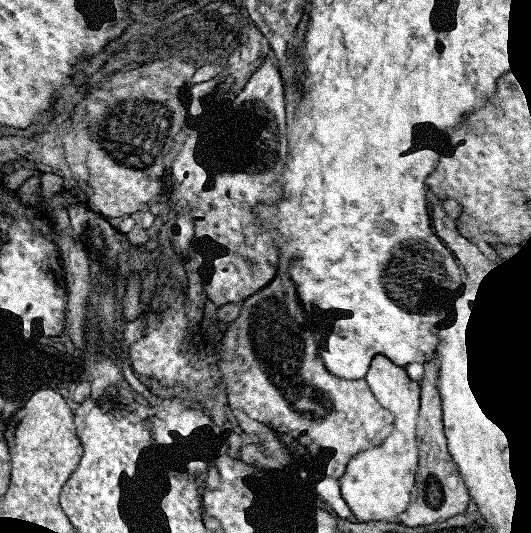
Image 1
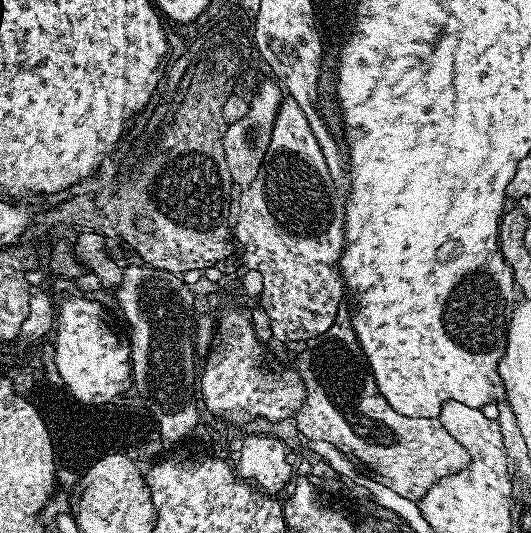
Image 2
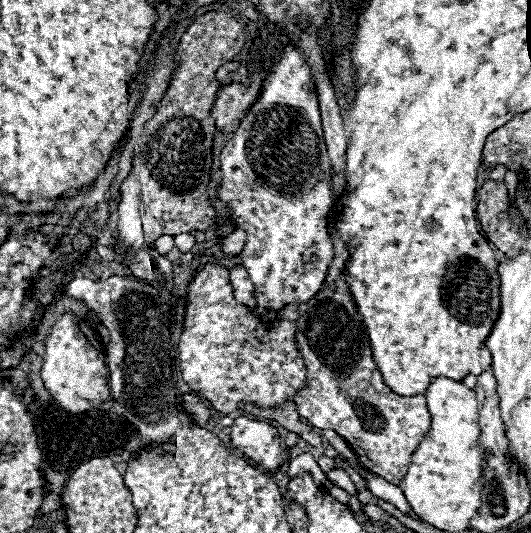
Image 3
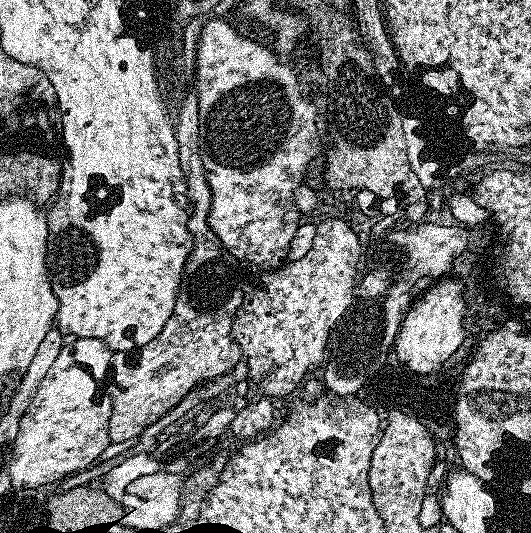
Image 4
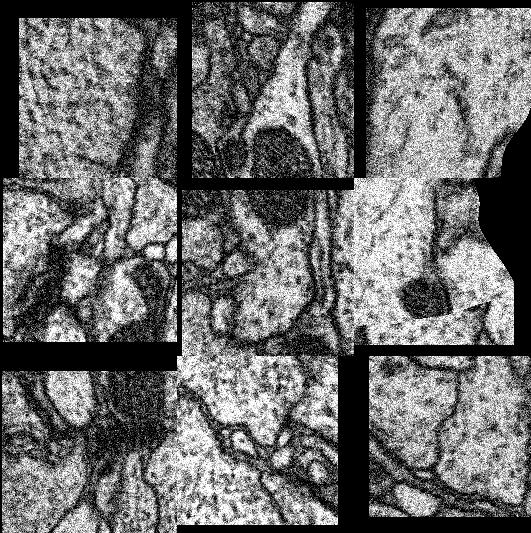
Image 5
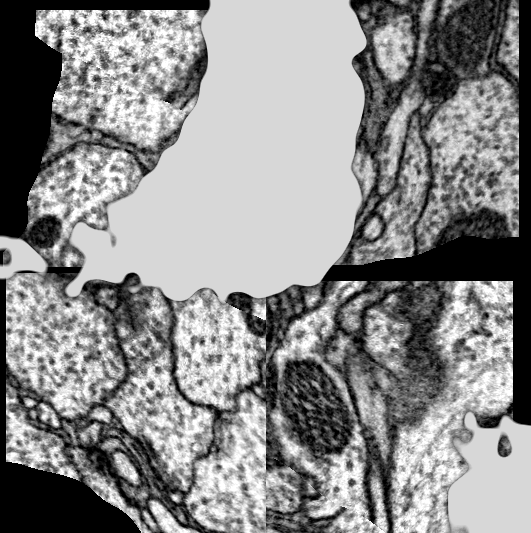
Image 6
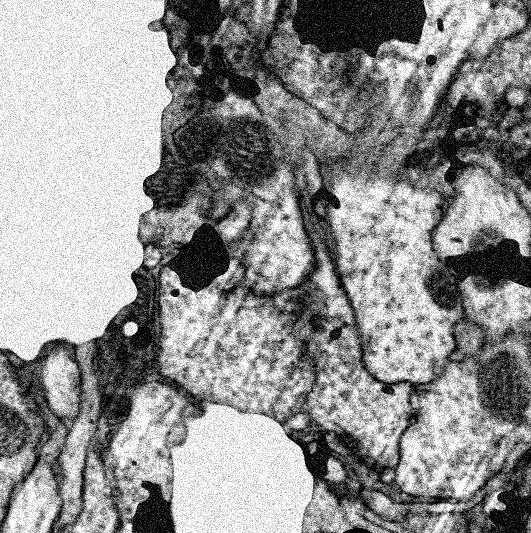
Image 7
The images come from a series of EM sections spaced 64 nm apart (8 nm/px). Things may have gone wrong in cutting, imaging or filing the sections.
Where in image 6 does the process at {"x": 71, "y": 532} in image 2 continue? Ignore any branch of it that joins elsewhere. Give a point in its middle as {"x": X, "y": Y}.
{"x": 373, "y": 230}

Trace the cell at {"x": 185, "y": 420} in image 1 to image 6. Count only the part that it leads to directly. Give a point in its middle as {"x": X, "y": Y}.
{"x": 47, "y": 416}

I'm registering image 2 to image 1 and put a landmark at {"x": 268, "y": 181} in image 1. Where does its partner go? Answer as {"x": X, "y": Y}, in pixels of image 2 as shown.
{"x": 325, "y": 239}

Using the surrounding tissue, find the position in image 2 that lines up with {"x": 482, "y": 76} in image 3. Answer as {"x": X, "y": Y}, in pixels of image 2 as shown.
{"x": 511, "y": 106}

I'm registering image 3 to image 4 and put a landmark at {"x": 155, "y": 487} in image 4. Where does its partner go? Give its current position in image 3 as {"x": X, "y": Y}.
{"x": 352, "y": 532}

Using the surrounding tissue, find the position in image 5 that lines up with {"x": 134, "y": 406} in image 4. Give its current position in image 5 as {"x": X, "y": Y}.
{"x": 420, "y": 435}

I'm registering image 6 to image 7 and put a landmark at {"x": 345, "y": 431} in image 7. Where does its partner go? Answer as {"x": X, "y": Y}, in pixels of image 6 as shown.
{"x": 145, "y": 438}

